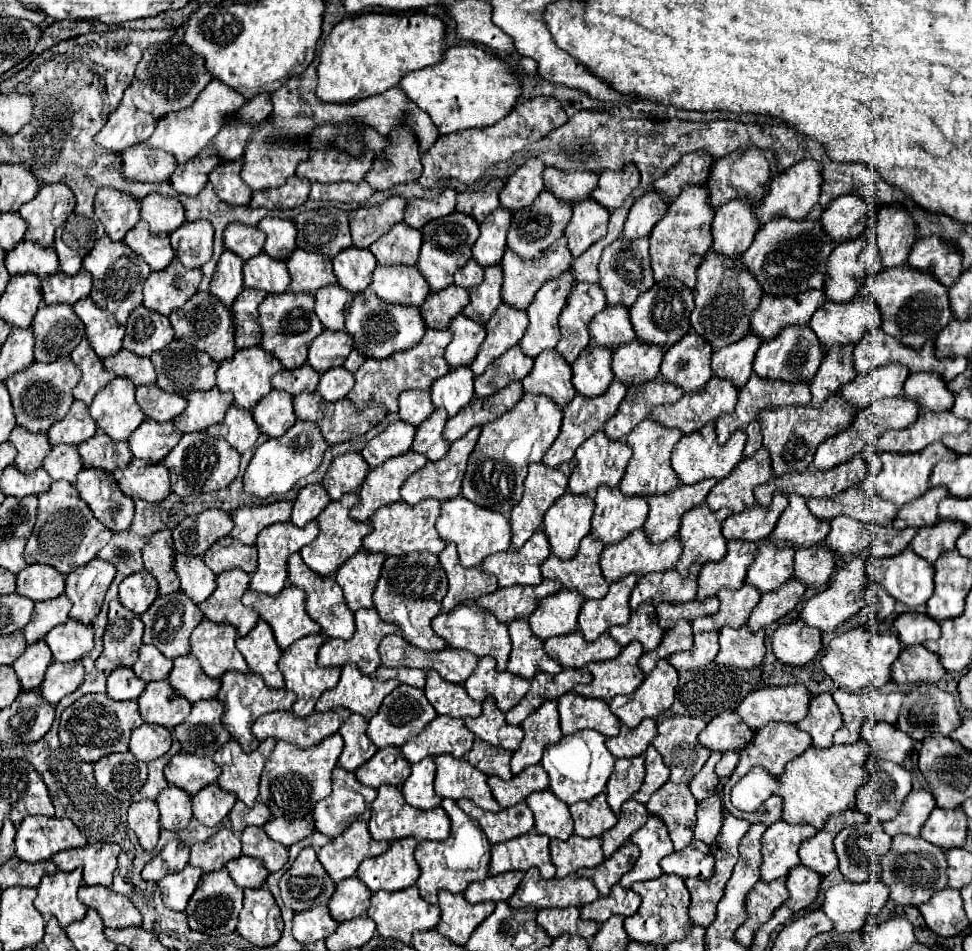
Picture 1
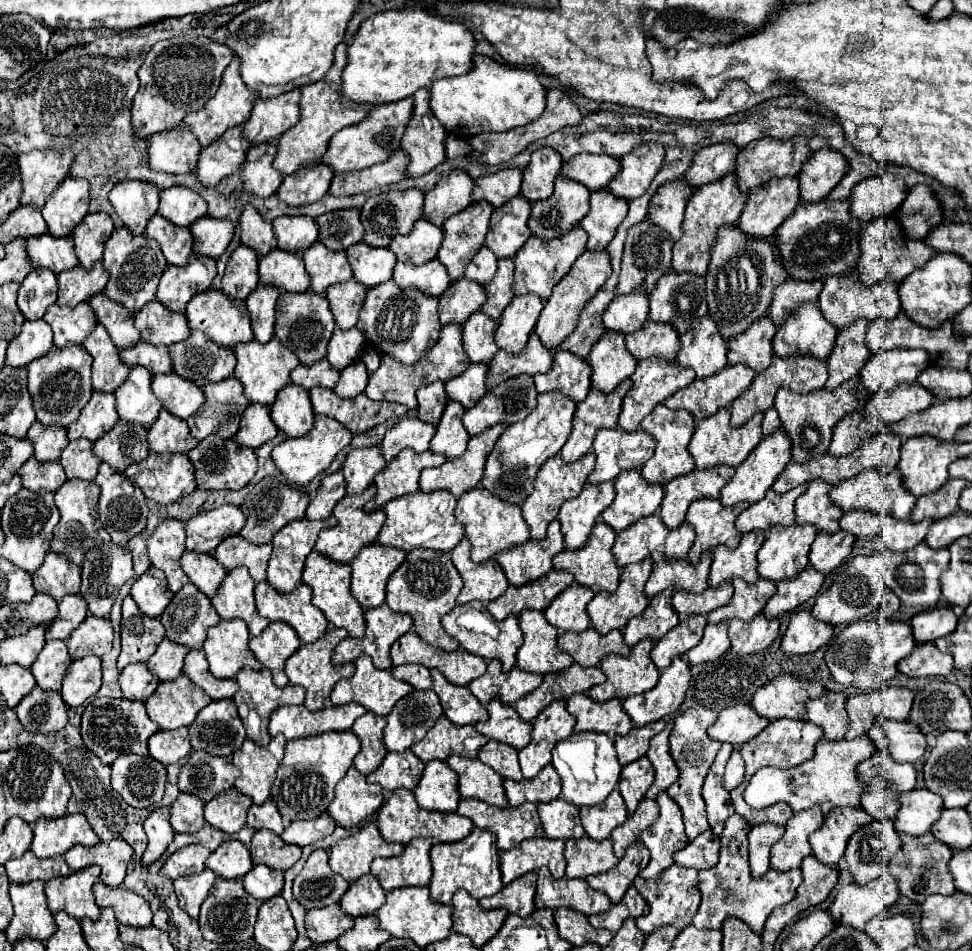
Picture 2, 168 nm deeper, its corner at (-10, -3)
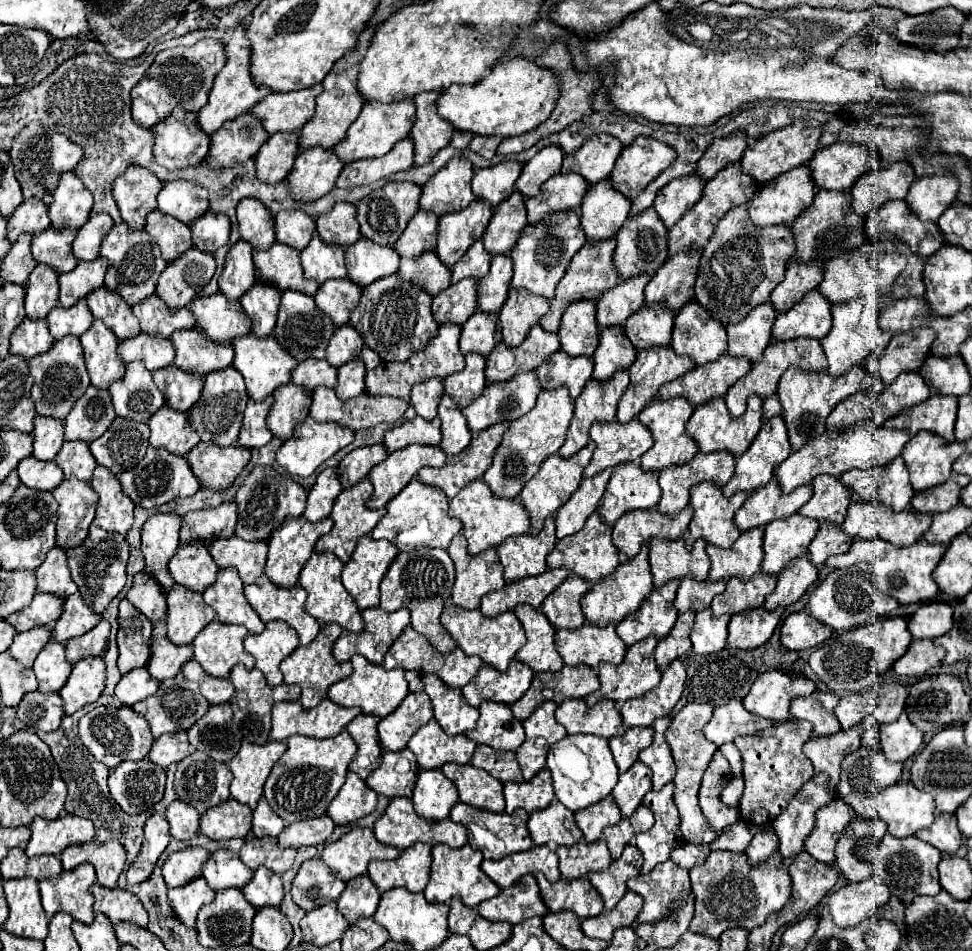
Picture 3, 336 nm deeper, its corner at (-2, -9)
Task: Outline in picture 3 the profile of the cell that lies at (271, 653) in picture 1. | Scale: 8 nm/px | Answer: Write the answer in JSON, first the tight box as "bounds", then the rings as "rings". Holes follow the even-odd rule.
{"bounds":[245,621,297,687],"rings":[[[269,621],[263,633],[245,637],[245,651],[255,657],[255,667],[263,671],[267,685],[271,687],[283,683],[279,663],[291,655],[297,645],[297,633],[285,621]]]}

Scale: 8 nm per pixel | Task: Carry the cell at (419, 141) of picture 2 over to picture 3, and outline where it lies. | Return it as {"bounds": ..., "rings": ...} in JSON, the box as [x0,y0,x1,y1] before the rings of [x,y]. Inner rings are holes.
{"bounds":[411,91,453,165],"rings":[[[429,91],[423,95],[417,95],[415,107],[417,107],[417,119],[411,129],[411,139],[415,147],[415,163],[413,165],[427,165],[437,155],[441,147],[447,147],[453,135],[451,123],[441,119],[435,111],[435,101],[441,91]]]}

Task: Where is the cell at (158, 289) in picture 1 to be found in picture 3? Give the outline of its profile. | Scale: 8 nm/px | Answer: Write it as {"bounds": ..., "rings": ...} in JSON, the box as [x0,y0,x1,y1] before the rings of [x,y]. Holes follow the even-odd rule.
{"bounds":[155,249,213,309],"rings":[[[189,249],[165,267],[155,293],[165,301],[167,307],[181,309],[197,297],[197,293],[209,283],[213,273],[213,255],[199,249]]]}

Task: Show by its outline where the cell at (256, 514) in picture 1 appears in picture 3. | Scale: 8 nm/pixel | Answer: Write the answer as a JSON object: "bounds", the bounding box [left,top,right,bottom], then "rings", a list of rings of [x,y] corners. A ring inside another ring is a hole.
{"bounds":[235,467,307,541],"rings":[[[255,467],[247,475],[245,483],[241,485],[241,489],[237,491],[237,497],[235,497],[237,513],[239,513],[235,535],[245,541],[267,541],[271,531],[275,527],[279,527],[285,521],[285,517],[303,515],[305,499],[307,499],[307,491],[299,483],[283,477],[281,473],[277,473],[271,467]]]}

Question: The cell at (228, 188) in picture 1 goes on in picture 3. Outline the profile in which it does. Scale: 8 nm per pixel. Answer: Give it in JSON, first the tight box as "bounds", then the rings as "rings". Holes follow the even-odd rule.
{"bounds":[255,133,295,185],"rings":[[[275,133],[271,135],[255,155],[257,179],[267,185],[277,185],[285,179],[287,171],[291,171],[291,163],[295,161],[295,133]]]}

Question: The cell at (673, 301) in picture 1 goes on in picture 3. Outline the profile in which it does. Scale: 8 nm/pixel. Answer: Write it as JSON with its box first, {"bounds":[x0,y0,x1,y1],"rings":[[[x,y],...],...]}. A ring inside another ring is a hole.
{"bounds":[645,251,699,313],"rings":[[[699,251],[691,255],[669,257],[645,287],[645,305],[663,303],[669,311],[679,313],[683,305],[693,301],[693,285],[699,269]]]}

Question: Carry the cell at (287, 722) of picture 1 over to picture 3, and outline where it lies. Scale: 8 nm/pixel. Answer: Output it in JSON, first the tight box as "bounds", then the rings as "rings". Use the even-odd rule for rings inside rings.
{"bounds":[271,699,359,741],"rings":[[[323,699],[313,709],[303,709],[295,703],[277,703],[273,707],[271,741],[287,741],[291,735],[309,735],[315,739],[327,739],[339,735],[351,719],[359,715],[359,707],[341,707],[329,699]]]}

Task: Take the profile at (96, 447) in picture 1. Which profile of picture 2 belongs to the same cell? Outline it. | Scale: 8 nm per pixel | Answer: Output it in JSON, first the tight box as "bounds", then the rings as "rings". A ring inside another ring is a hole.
{"bounds":[93,421,149,473],"rings":[[[117,421],[115,427],[93,443],[93,453],[123,473],[131,463],[139,463],[149,455],[147,429],[143,425],[129,425]]]}

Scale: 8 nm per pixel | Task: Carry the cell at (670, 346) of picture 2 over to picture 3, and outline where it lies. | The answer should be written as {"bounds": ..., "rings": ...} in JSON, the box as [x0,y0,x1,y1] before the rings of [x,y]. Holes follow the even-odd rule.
{"bounds":[623,307,673,351],"rings":[[[641,307],[639,313],[627,319],[623,331],[637,351],[659,345],[667,347],[671,343],[673,317],[665,307]]]}

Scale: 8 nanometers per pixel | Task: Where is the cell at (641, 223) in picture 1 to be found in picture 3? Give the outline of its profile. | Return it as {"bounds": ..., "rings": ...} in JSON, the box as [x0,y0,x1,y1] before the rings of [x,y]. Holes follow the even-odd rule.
{"bounds":[653,175,705,229],"rings":[[[685,175],[683,179],[673,179],[663,189],[659,189],[653,209],[667,229],[671,229],[683,217],[683,213],[701,199],[703,187],[705,179],[697,175]]]}

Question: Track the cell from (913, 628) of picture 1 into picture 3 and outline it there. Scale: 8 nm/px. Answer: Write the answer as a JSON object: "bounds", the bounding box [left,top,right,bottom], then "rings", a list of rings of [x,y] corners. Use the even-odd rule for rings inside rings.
{"bounds":[909,601,953,639],"rings":[[[931,601],[909,617],[909,633],[913,639],[937,639],[951,629],[953,609],[947,601]]]}

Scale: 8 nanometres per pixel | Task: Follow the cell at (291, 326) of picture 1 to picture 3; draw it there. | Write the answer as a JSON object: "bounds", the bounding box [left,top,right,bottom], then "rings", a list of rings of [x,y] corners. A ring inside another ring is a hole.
{"bounds":[273,291,335,361],"rings":[[[283,291],[281,293],[281,305],[277,313],[277,325],[273,329],[273,337],[281,343],[281,347],[295,357],[297,361],[305,359],[325,359],[325,347],[333,335],[335,327],[323,311],[317,309],[311,295],[303,295],[299,291]]]}

